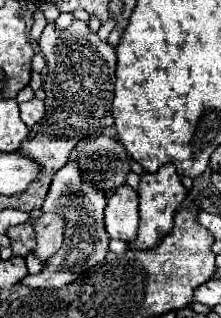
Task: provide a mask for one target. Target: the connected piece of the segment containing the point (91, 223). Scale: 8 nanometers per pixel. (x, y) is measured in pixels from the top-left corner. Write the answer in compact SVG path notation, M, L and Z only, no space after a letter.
M70 160L66 166L62 166L50 186L50 192L46 196L46 202L42 206L42 212L56 212L68 220L66 224L66 238L62 248L44 264L44 270L36 276L28 274L20 284L28 286L30 290L38 288L62 288L66 284L72 284L80 274L84 274L88 268L100 264L104 256L108 254L108 234L104 228L104 208L106 208L106 192L100 192L92 184L84 182L78 166L74 160Z

